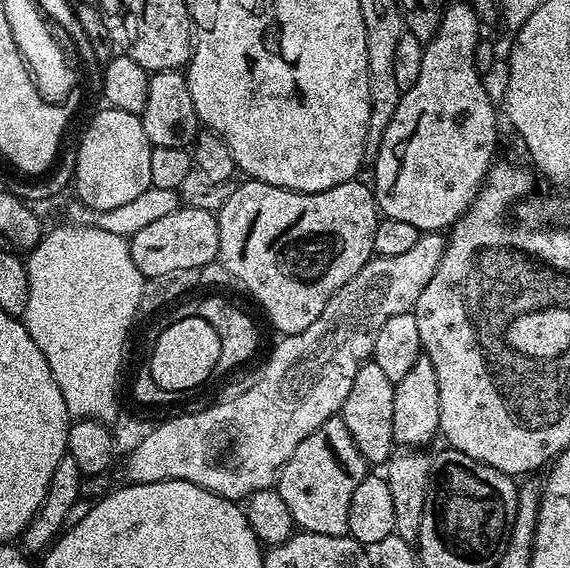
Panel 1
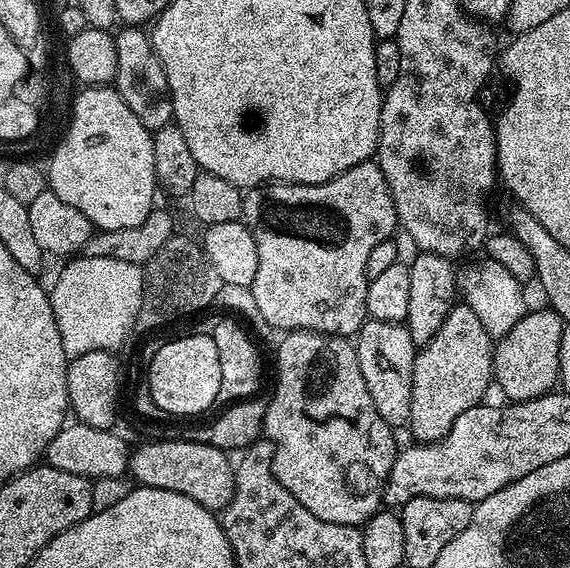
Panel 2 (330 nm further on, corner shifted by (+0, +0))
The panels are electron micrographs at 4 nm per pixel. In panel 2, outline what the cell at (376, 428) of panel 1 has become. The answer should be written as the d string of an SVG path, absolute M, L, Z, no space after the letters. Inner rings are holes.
M371 318L365 319L354 337L354 343L358 354L358 367L362 370L362 378L366 380L366 390L370 390L370 398L374 398L378 414L382 414L384 421L391 424L393 429L403 429L410 418L410 390L417 344L410 338L404 324Z

